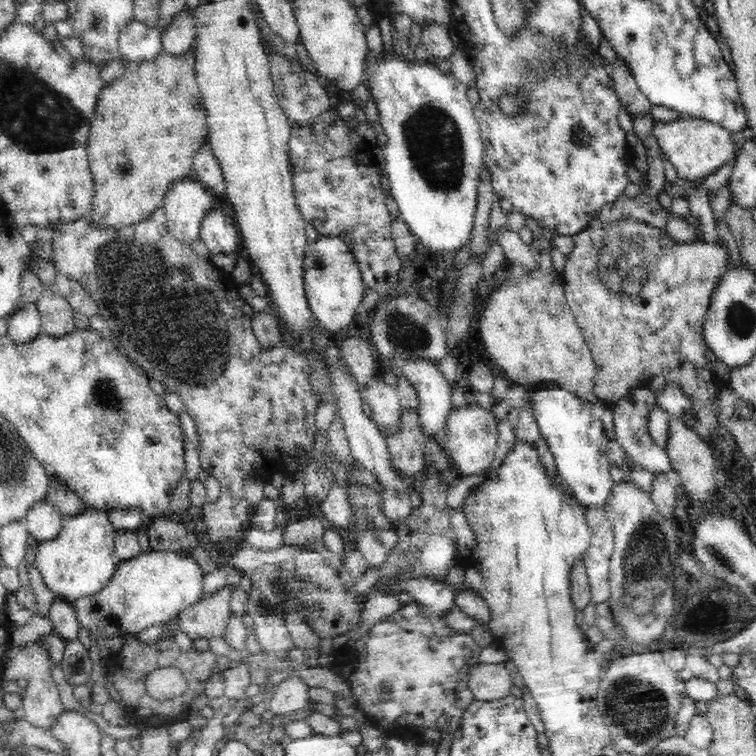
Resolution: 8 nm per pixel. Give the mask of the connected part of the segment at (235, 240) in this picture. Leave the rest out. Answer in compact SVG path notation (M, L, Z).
M213 210L201 224L200 239L213 254L230 254L241 243L236 224L222 210Z

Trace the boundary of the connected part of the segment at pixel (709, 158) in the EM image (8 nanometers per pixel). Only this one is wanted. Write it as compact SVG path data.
M682 118L668 122L656 121L651 133L658 140L661 152L665 152L668 160L671 160L675 166L677 178L683 181L704 180L736 156L732 131L704 119Z

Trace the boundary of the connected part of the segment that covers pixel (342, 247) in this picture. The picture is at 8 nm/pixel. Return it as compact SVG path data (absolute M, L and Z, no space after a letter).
M322 238L306 246L304 258L304 287L312 316L318 320L320 326L336 332L346 328L355 320L361 308L363 292L363 278L359 265L356 263L350 248L344 240L338 238Z

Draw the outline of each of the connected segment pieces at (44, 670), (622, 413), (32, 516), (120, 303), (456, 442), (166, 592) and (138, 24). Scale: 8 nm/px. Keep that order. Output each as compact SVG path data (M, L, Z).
M46 637L40 638L32 644L25 646L10 646L6 653L4 668L1 674L4 682L16 682L18 678L27 678L28 686L23 696L23 706L20 715L39 730L52 732L58 718L65 711L58 688L51 675L52 663L49 662L49 653L45 647Z
M639 387L631 391L628 396L622 396L615 404L613 404L613 423L615 426L615 440L622 445L626 454L632 462L637 466L646 468L650 474L670 475L673 480L676 480L673 466L665 448L660 448L652 439L647 431L647 416L650 414L650 409L657 406L654 392L647 387Z
M48 500L36 503L24 518L29 535L39 543L58 537L63 528L63 514Z
M164 205L156 208L150 216L144 218L144 220L138 221L138 224L126 224L120 226L120 228L104 228L103 226L96 226L87 219L80 219L76 222L60 226L58 230L53 230L54 242L52 247L54 248L54 265L57 273L65 275L69 279L78 281L80 285L90 294L94 301L98 303L98 315L102 316L103 319L108 323L107 333L115 340L120 342L117 344L120 350L128 356L128 360L132 360L132 363L142 366L146 370L146 374L150 374L150 378L162 382L168 390L176 392L178 397L183 402L185 411L190 414L192 420L195 422L197 427L197 434L199 435L199 451L201 467L207 472L212 474L214 478L219 482L221 486L221 493L216 502L206 502L201 507L201 520L202 525L206 527L205 538L214 544L214 547L220 548L223 543L226 543L228 539L236 540L243 536L245 530L249 527L251 506L248 504L246 497L244 496L242 486L244 486L244 480L246 476L255 476L264 480L264 483L270 483L272 476L276 473L296 474L301 472L304 477L304 494L308 498L316 500L318 504L322 502L328 496L328 490L334 485L326 476L327 473L323 468L323 465L312 457L307 457L307 452L312 446L314 446L315 436L315 412L318 407L318 399L316 395L312 393L311 383L309 380L308 373L310 368L314 366L316 362L317 350L314 349L314 345L308 345L306 349L297 349L296 347L290 347L290 345L282 342L273 346L271 349L262 350L254 333L251 328L251 318L248 318L244 312L242 312L243 305L246 302L235 295L234 282L232 281L232 275L224 274L221 270L216 268L208 259L200 258L194 253L194 250L188 245L183 244L182 241L178 241L167 227L167 216L165 215Z
M470 401L464 408L454 407L450 411L443 433L441 445L449 460L457 469L459 477L474 476L484 472L488 466L491 466L498 444L496 425L498 420L491 410L483 408L474 401Z
M174 551L142 552L130 560L118 561L108 584L100 592L78 599L74 606L75 613L78 622L90 632L93 639L112 638L124 634L136 635L154 624L161 624L161 626L169 624L171 620L176 620L182 611L188 610L206 598L202 585L204 575L204 570L192 556L180 555Z
M133 18L132 22L120 31L119 49L127 60L152 60L164 51L161 31Z

